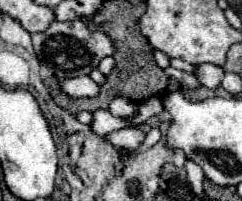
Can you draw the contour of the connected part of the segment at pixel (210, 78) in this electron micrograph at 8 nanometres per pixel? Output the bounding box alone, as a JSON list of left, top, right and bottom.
[197,65,225,89]

